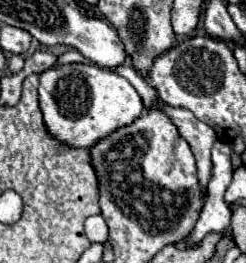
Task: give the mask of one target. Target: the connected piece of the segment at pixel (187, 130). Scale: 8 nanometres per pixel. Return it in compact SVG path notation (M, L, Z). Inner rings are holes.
M160 103L162 111L168 113L168 117L172 119L172 123L178 127L180 135L190 143L194 157L196 157L196 165L198 165L198 177L200 183L206 187L210 173L212 173L212 161L210 161L210 149L212 143L216 141L216 133L210 125L198 121L188 109L174 109L166 103Z

